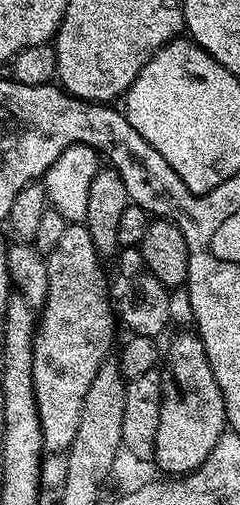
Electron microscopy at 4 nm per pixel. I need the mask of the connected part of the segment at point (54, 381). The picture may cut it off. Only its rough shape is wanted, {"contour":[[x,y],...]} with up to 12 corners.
{"contour":[[85,224],[48,254],[32,379],[62,455],[111,356],[116,309]]}

